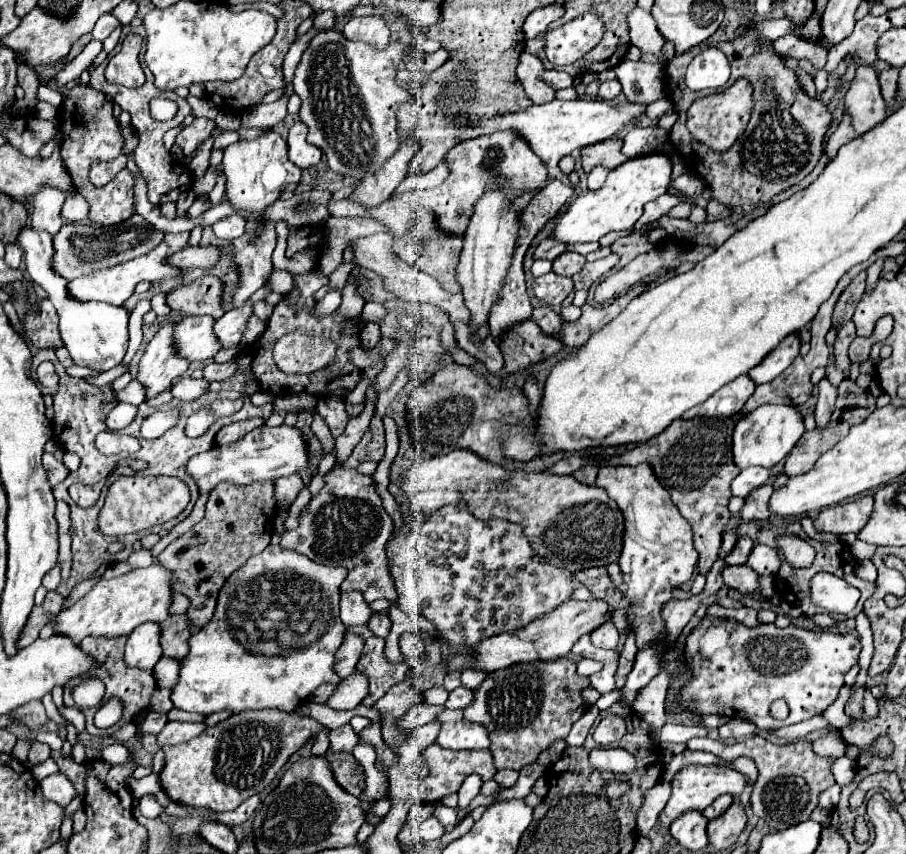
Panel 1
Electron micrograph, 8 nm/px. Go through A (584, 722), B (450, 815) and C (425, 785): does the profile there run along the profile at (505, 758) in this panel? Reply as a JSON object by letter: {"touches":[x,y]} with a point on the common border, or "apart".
{"A":{"touches":[575,721]},"B":"apart","C":{"touches":[493,758]}}

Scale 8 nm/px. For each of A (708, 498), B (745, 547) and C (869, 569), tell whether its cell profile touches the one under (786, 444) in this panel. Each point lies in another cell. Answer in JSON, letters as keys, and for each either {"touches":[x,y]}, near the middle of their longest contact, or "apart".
{"A":{"touches":[731,447]},"B":"apart","C":"apart"}

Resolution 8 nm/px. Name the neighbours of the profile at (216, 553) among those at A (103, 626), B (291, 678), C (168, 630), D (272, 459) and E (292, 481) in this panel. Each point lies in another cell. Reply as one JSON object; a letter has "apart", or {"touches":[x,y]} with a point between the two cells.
{"A":{"touches":[169,573]},"B":{"touches":[222,586]},"C":{"touches":[189,622]},"D":{"touches":[240,484]},"E":{"touches":[275,497]}}

